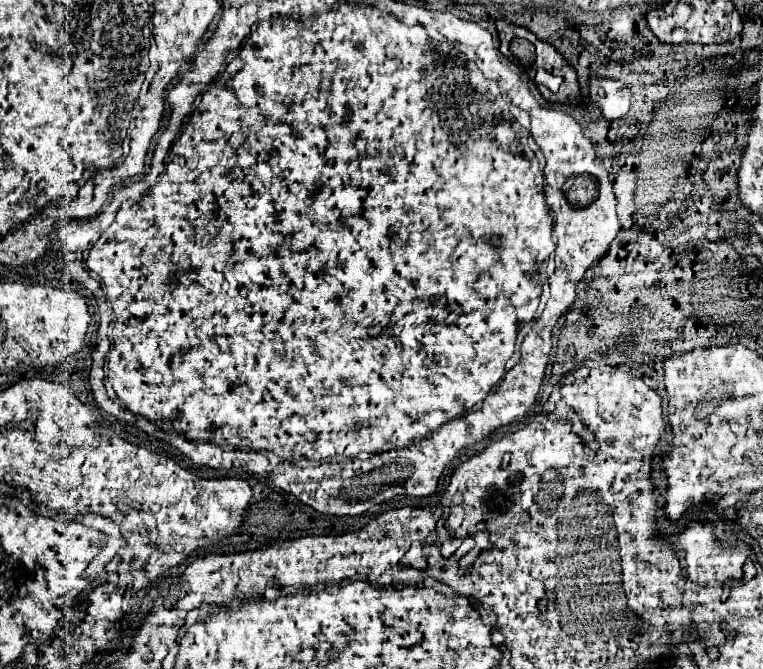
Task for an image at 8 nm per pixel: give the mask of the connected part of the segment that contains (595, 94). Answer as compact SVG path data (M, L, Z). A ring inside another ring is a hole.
M590 77L590 99L606 119L620 119L629 111L631 93L620 81Z

